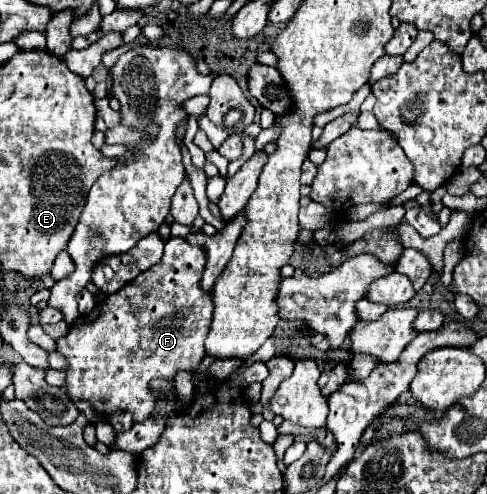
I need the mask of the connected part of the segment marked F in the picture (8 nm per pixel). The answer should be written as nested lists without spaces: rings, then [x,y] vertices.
[[[169,238],[163,260],[155,264],[155,268],[141,272],[135,280],[131,280],[131,284],[97,302],[91,312],[81,314],[75,324],[69,326],[69,332],[57,340],[57,352],[67,360],[67,396],[73,402],[89,402],[105,418],[119,410],[131,412],[135,422],[143,422],[153,416],[161,392],[153,390],[149,382],[155,378],[171,382],[181,370],[195,374],[205,358],[203,342],[213,318],[211,292],[201,288],[205,264],[207,252],[203,246],[189,244],[185,238]]]

